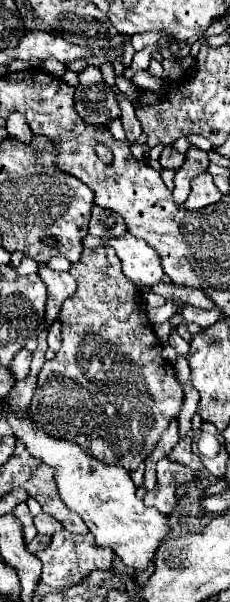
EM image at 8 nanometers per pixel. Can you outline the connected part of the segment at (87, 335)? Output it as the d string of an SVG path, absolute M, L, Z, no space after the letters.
M102 244L96 248L84 248L80 262L70 266L70 274L74 276L78 290L70 300L66 300L66 314L60 314L62 348L56 352L52 362L42 366L38 374L38 386L28 410L42 410L43 416L30 418L34 418L34 424L46 434L76 442L82 450L106 464L124 462L124 466L134 472L156 446L160 434L168 428L168 422L178 416L184 392L176 374L164 370L168 364L160 356L162 346L158 344L154 328L142 306L140 290L124 276L120 258L116 258L112 246Z

